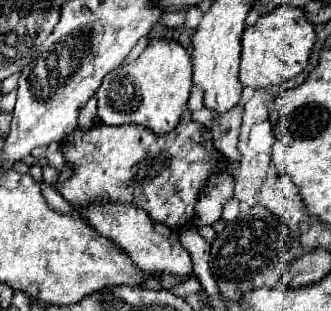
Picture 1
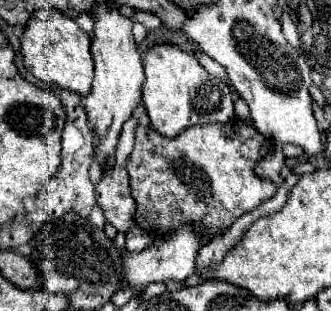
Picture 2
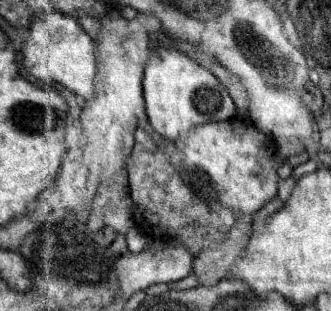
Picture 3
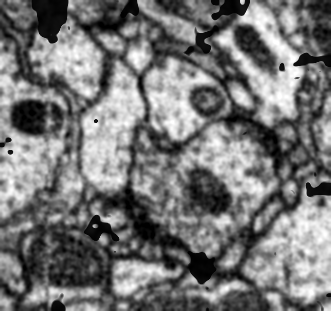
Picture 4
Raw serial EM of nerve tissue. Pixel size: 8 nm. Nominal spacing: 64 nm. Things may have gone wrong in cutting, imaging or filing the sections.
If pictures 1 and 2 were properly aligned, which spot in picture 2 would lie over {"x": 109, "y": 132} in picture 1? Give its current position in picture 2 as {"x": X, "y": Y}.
{"x": 221, "y": 132}

